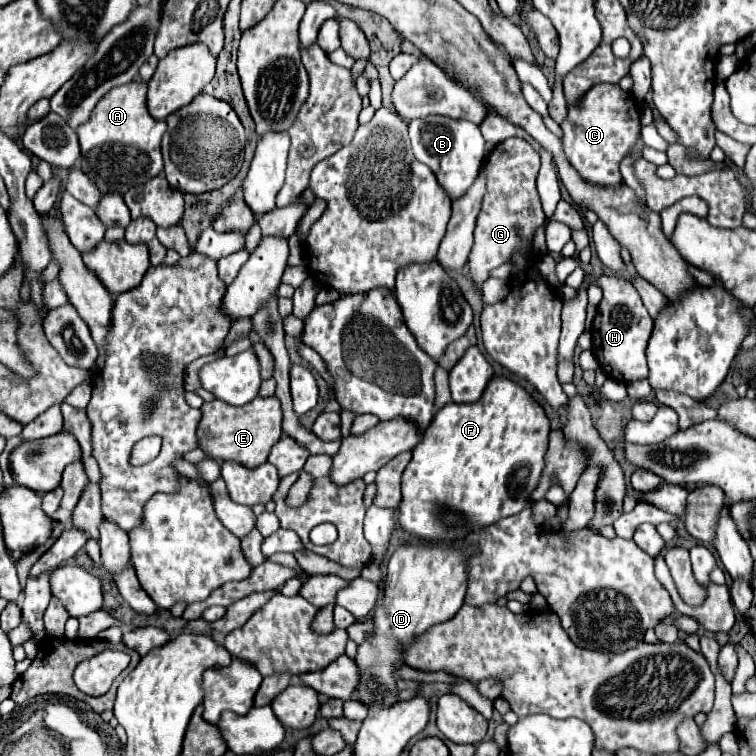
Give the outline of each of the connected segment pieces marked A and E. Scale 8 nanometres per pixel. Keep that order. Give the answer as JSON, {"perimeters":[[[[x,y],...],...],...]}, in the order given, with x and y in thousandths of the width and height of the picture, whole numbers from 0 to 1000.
{"perimeters":[[[[177,106],[172,111],[148,116],[124,140],[124,148],[122,148],[116,164],[111,164],[108,172],[103,172],[106,196],[108,196],[106,222],[108,222],[108,228],[114,228],[114,233],[119,233],[119,238],[124,238],[124,243],[130,246],[132,254],[159,254],[159,257],[164,257],[167,249],[172,249],[177,243],[190,243],[193,238],[209,233],[212,225],[214,225],[212,185],[220,175],[220,159],[204,159],[198,153],[196,140],[193,140],[193,122],[196,122],[196,111],[185,108],[185,106]]],[[[341,524],[323,537],[307,537],[294,529],[283,529],[270,532],[265,542],[267,561],[262,563],[262,574],[267,577],[267,595],[275,598],[283,608],[310,608],[328,619],[339,619],[352,611],[360,590],[373,577],[373,540],[365,524]]]]}

